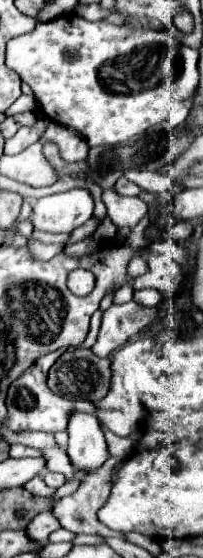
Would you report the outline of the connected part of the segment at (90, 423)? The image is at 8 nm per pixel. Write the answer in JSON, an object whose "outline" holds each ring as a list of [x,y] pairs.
{"outline":[[[91,413],[71,415],[67,423],[67,435],[69,435],[67,455],[73,467],[91,471],[101,467],[109,457],[105,437],[95,415]]]}

